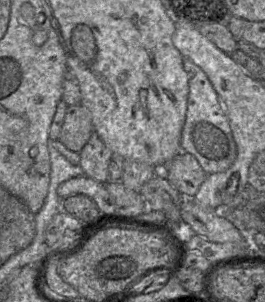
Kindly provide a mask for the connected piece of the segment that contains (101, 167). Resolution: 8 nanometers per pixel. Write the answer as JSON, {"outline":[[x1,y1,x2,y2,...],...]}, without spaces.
{"outline":[[94,130,89,141,80,152,80,166,84,175,103,184,108,183,108,168,113,156,113,152]]}

